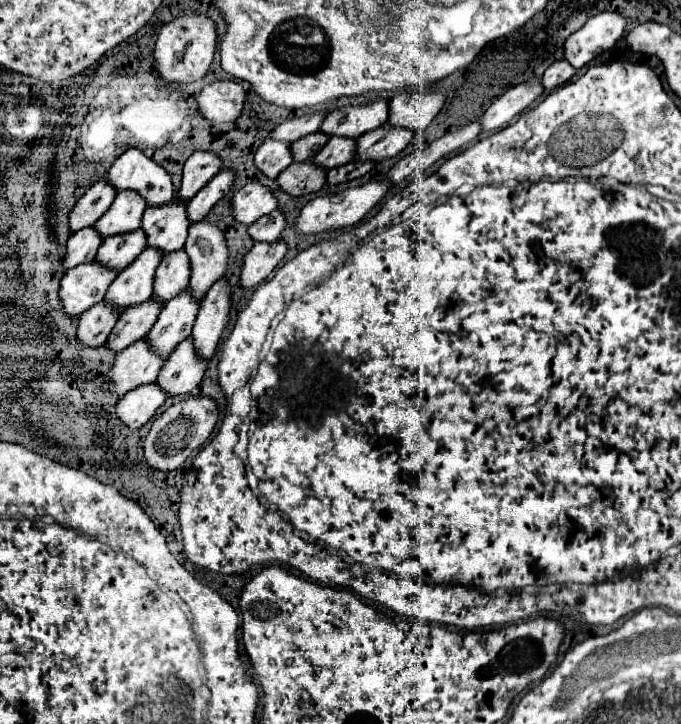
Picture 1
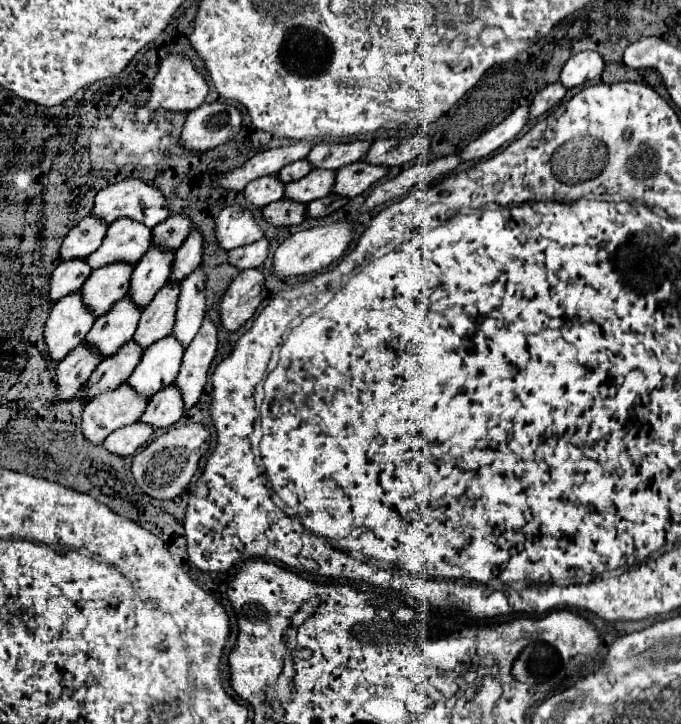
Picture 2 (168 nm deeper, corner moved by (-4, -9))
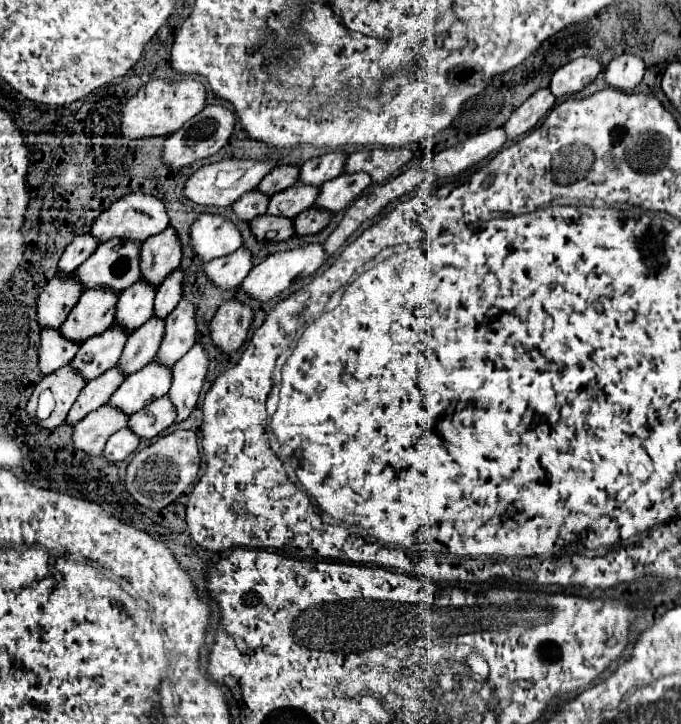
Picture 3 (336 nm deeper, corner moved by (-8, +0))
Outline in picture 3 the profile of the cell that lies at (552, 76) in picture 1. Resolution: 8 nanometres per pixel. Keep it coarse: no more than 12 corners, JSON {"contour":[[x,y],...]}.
{"contour":[[548,87],[528,97],[506,121],[508,139],[536,127],[554,107]]}

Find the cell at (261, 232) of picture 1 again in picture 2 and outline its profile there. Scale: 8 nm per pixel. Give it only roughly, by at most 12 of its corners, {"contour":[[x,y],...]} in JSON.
{"contour":[[268,240],[228,252],[238,270],[258,268],[268,256]]}

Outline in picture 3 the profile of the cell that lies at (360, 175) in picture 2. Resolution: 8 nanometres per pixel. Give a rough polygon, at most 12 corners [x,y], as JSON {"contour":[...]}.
{"contour":[[364,171],[320,187],[316,207],[346,209],[372,183]]}

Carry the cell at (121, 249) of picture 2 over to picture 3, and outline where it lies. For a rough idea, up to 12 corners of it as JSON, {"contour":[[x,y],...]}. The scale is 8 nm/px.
{"contour":[[110,239],[78,269],[84,287],[140,279],[140,243]]}

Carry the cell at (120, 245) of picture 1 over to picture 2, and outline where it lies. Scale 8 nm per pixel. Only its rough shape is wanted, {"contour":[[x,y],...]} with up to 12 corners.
{"contour":[[132,268],[92,272],[82,302],[94,318],[126,296]]}

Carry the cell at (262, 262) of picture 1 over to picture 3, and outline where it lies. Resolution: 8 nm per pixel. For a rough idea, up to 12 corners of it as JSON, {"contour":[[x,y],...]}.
{"contour":[[224,301],[210,321],[214,345],[234,353],[244,343],[254,311]]}

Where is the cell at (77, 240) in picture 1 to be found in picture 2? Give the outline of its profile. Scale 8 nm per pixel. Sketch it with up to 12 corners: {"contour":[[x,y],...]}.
{"contour":[[70,260],[50,276],[48,300],[76,294],[92,270]]}

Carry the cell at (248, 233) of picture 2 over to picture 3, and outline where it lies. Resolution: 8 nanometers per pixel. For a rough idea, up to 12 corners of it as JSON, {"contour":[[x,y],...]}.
{"contour":[[204,213],[190,229],[202,261],[242,245],[238,227],[222,215]]}

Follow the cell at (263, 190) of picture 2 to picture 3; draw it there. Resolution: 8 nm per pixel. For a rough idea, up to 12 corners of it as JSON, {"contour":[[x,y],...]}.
{"contour":[[256,189],[244,193],[234,205],[234,213],[250,221],[266,213],[268,195]]}

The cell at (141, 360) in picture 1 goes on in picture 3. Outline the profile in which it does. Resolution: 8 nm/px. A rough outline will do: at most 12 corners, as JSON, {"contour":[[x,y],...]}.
{"contour":[[98,407],[74,425],[74,447],[100,455],[128,425],[116,407]]}

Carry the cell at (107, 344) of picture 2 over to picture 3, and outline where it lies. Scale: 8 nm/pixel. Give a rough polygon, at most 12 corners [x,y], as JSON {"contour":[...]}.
{"contour":[[110,327],[86,339],[72,367],[86,381],[120,359],[128,335]]}

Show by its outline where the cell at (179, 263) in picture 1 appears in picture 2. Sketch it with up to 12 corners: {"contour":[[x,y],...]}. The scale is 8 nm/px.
{"contour":[[160,288],[134,342],[146,350],[170,336],[178,288]]}

